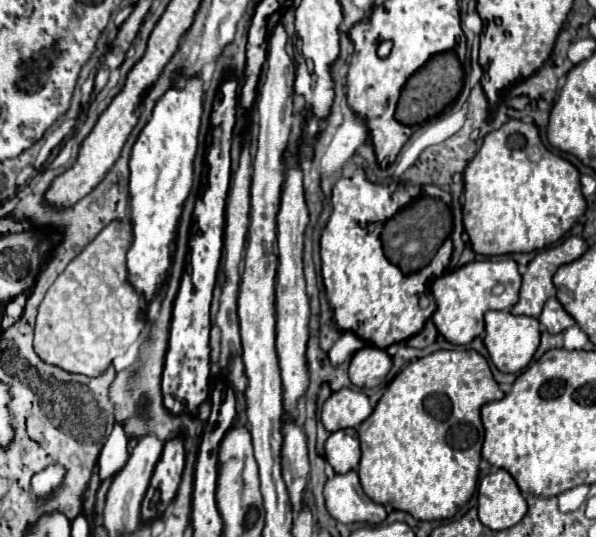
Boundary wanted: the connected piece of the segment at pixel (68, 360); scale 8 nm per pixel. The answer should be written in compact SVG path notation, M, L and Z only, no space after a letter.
M128 220L106 226L50 286L38 310L34 336L34 350L44 362L68 372L98 376L144 330L144 302L126 278L126 252L132 242L130 230Z

